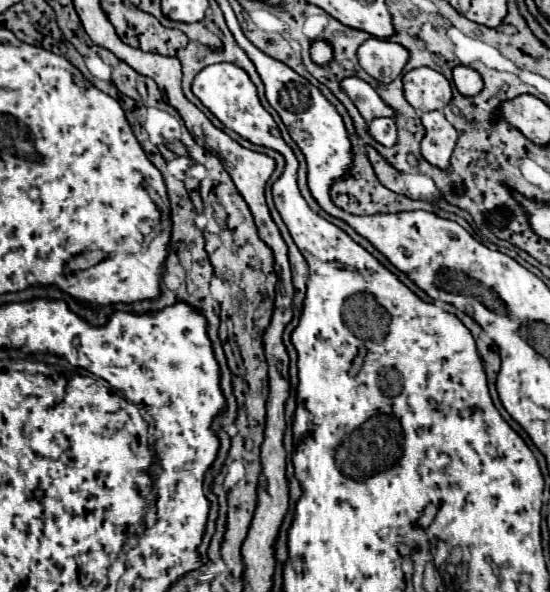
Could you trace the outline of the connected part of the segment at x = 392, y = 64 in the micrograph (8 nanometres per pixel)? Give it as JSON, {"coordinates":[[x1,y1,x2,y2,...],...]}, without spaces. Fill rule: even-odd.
{"coordinates":[[369,38,359,46,359,64,379,82,395,80,409,62,409,50,399,42]]}

